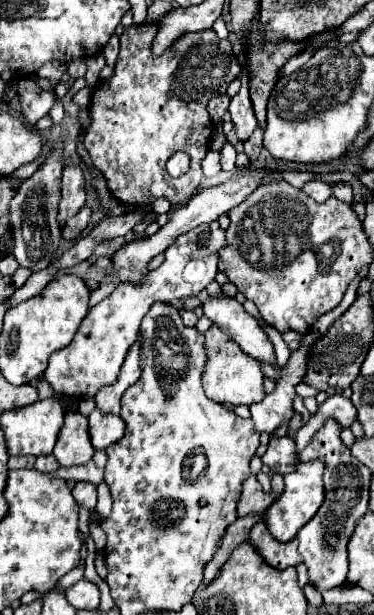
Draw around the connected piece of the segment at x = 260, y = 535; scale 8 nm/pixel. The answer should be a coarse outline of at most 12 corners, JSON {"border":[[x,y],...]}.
{"border":[[263,522],[249,544],[273,568],[301,564],[297,538],[279,544]]}

